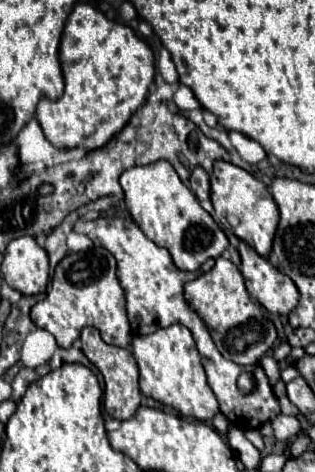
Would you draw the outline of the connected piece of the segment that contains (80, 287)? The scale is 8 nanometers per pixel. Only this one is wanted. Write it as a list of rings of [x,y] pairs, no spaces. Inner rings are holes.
[[[93,247],[81,253],[69,253],[57,267],[47,297],[33,305],[31,319],[37,327],[47,329],[59,347],[71,347],[83,327],[97,327],[107,345],[127,347],[131,343],[131,327],[125,311],[125,291],[117,277],[115,257],[103,249]]]

